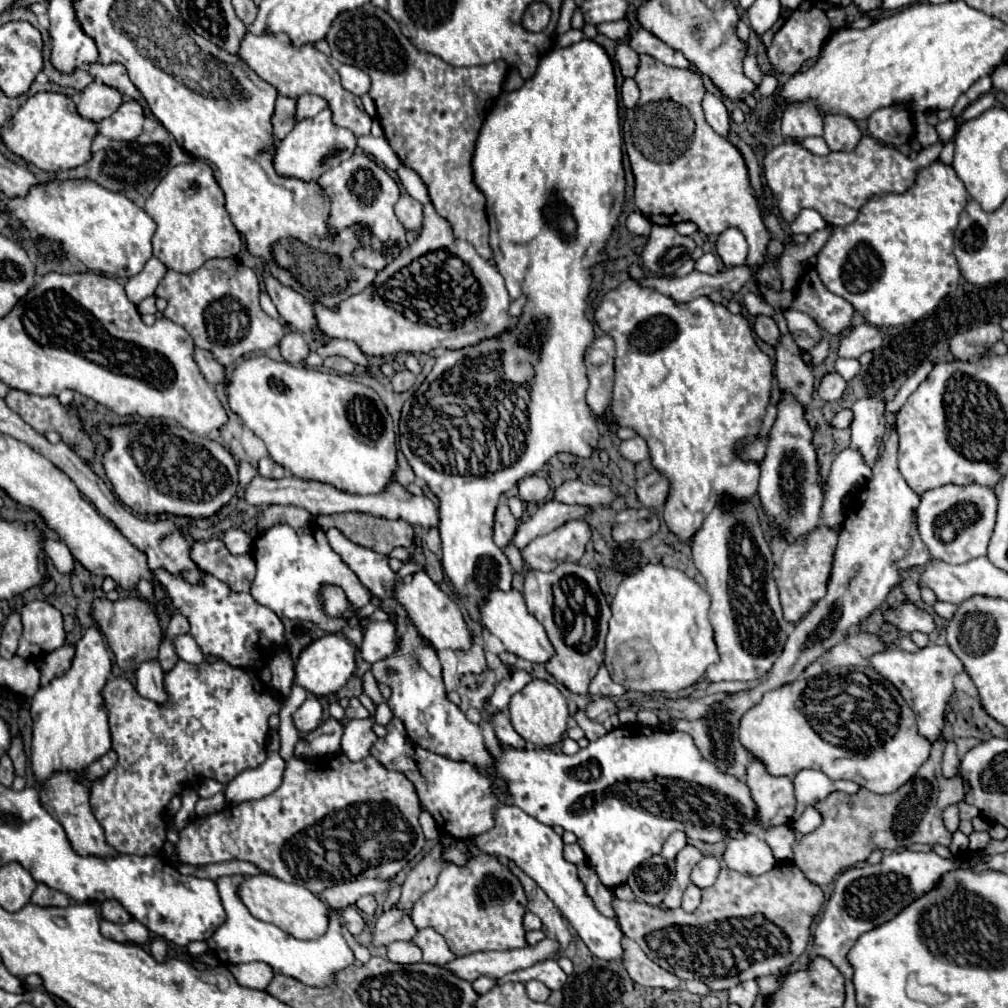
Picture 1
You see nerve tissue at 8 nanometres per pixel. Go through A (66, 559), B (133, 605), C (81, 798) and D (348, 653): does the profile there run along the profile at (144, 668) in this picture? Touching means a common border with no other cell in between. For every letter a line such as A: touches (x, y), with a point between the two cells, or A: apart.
A: apart
B: touches (143, 661)
C: apart
D: apart

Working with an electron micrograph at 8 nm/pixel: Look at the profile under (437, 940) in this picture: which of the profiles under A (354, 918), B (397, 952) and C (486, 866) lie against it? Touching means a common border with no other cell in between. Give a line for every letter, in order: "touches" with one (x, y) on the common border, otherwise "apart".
A: apart
B: touches (418, 947)
C: touches (442, 937)

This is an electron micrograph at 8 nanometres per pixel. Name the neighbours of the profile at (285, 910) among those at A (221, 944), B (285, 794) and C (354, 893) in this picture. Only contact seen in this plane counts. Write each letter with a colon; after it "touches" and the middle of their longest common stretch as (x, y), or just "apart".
A: touches (274, 923)
B: touches (291, 883)
C: touches (324, 902)

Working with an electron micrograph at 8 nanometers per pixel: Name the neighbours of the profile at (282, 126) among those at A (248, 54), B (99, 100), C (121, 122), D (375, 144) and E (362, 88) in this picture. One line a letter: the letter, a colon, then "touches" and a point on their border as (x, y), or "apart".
A: touches (287, 96)
B: apart
C: apart
D: apart
E: apart

